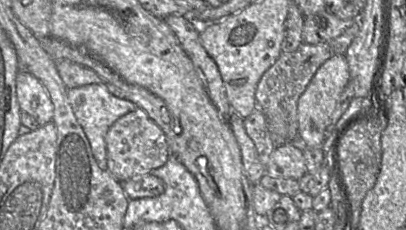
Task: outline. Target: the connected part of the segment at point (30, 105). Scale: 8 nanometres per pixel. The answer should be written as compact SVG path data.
M20 69L17 74L16 95L20 109L31 115L39 126L53 121L54 107L46 89L27 70Z

